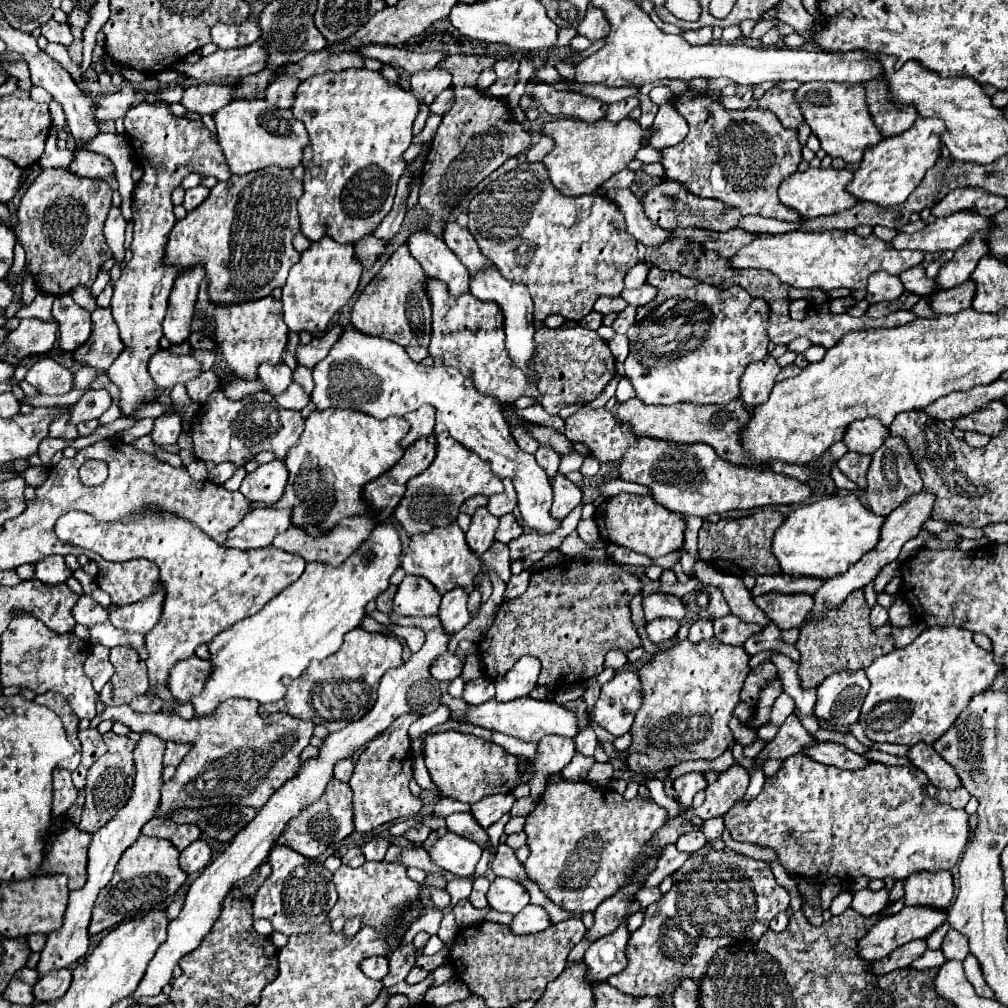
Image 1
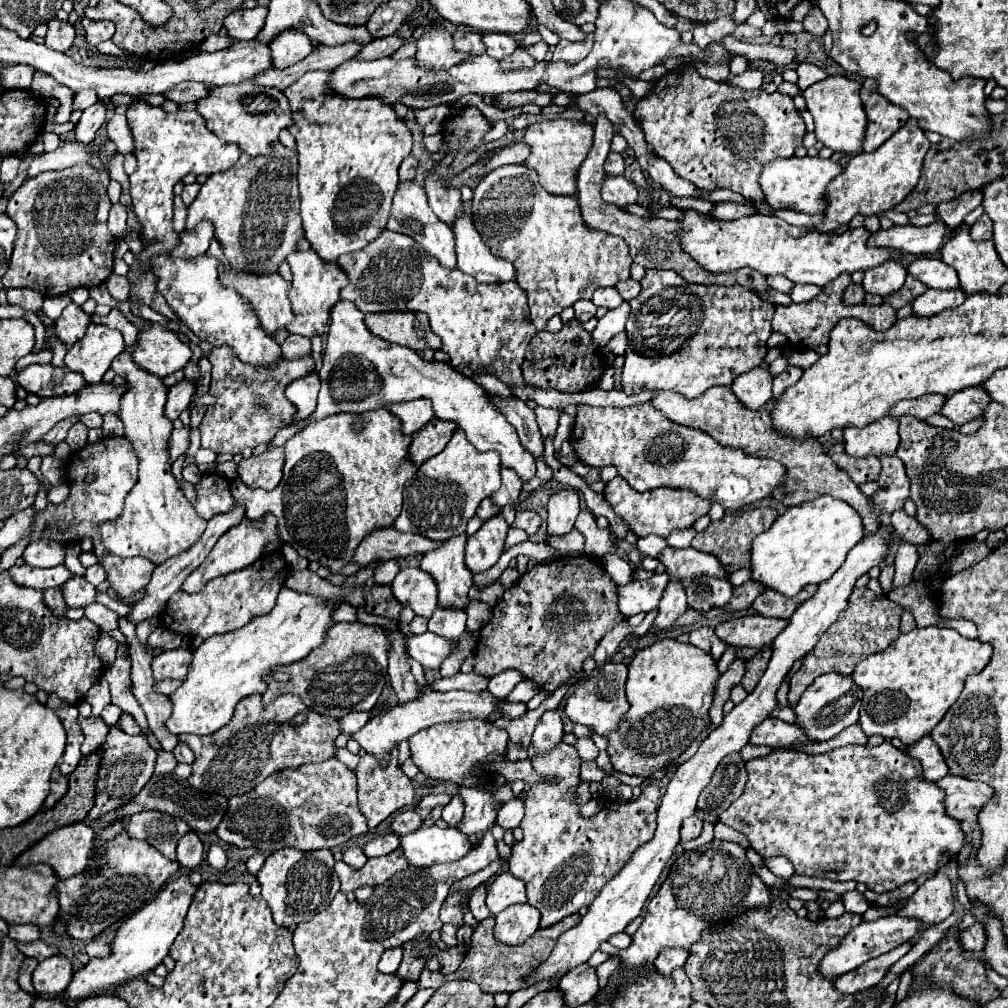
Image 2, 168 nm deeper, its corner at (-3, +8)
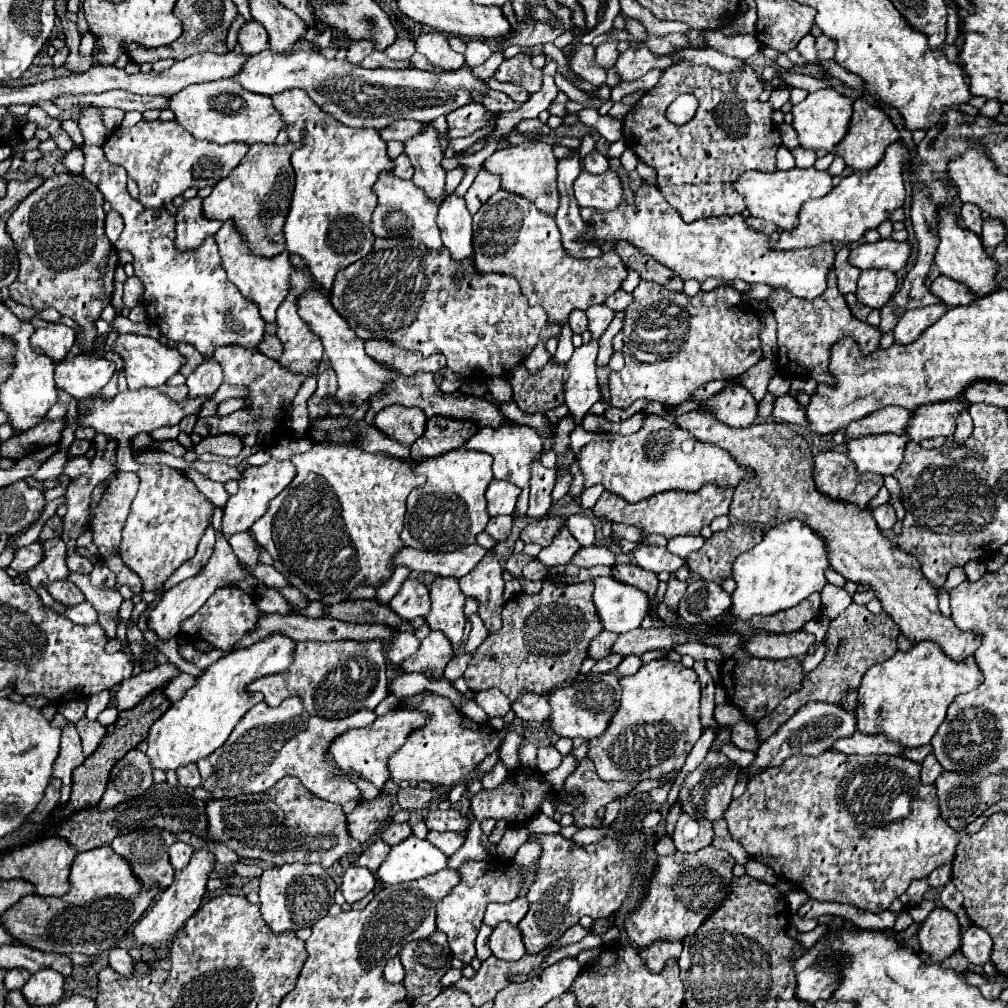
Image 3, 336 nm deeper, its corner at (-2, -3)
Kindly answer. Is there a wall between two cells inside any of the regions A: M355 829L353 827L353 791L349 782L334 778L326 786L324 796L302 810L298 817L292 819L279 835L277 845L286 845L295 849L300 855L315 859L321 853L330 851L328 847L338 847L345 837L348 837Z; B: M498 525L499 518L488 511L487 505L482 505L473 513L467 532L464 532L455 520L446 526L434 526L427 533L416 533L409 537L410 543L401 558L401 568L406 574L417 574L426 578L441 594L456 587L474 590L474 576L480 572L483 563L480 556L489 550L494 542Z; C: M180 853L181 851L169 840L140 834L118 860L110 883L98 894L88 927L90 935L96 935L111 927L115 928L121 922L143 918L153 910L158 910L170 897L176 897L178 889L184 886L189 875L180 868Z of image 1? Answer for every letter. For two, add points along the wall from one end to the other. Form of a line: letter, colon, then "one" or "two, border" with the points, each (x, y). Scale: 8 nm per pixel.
A: one
B: two, border (466, 532), (465, 540), (467, 544), (479, 556)
C: one

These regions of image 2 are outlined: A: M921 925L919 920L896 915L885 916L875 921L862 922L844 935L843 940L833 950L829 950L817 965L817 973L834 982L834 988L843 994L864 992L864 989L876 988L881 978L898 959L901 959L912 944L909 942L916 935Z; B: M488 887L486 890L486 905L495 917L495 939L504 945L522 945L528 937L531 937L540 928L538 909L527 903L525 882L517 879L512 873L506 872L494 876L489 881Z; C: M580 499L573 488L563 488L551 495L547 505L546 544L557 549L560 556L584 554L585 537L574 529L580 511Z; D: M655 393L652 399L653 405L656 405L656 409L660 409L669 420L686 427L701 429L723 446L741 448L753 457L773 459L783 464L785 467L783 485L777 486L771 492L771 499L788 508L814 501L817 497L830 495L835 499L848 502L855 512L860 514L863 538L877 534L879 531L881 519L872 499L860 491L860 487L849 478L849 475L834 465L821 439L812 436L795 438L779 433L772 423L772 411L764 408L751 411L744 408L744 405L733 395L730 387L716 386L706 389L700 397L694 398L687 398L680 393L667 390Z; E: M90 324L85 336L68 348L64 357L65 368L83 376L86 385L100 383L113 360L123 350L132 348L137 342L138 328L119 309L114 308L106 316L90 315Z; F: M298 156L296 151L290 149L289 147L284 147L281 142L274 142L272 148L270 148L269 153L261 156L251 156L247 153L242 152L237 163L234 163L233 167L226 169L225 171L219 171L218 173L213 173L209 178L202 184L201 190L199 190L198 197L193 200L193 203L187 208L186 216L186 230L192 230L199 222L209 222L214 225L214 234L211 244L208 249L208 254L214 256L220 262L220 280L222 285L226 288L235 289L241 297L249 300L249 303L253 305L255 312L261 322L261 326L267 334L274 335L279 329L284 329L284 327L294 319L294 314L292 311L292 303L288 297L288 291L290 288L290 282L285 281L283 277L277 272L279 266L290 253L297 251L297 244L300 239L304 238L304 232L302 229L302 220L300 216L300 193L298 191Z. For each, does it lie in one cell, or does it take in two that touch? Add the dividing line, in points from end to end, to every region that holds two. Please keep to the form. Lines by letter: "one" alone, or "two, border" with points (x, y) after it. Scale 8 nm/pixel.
A: two, border (908, 942), (902, 942), (887, 952), (871, 960), (866, 960), (845, 972), (834, 982)
B: two, border (526, 903), (511, 904), (493, 915)
C: two, border (573, 529), (564, 535), (547, 536)
D: one
E: two, border (90, 324), (99, 323), (116, 329), (122, 335), (126, 349)
F: two, border (215, 235), (224, 257), (234, 268), (276, 272)

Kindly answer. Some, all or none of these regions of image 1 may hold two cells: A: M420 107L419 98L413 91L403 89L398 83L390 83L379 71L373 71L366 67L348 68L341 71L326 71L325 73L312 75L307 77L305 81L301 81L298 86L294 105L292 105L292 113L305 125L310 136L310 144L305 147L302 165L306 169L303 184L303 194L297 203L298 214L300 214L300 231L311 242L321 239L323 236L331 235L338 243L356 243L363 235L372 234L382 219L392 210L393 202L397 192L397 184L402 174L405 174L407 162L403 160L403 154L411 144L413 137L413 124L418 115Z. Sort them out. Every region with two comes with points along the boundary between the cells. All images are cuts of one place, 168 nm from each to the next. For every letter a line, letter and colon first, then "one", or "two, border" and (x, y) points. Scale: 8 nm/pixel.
A: one

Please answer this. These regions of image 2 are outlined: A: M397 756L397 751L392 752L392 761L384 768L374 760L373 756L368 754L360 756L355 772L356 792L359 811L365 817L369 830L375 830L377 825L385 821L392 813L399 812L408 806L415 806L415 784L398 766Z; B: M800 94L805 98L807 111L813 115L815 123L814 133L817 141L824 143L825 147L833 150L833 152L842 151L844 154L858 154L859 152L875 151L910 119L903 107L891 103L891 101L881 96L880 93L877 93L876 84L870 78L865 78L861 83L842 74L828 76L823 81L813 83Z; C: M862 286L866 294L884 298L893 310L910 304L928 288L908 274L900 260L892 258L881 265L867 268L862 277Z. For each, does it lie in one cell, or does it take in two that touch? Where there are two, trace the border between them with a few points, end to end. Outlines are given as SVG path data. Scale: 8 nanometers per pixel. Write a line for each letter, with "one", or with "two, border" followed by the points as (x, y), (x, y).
A: one
B: two, border (862, 83), (859, 90), (859, 98), (866, 117), (863, 139), (861, 141), (862, 151)
C: two, border (907, 273), (903, 284), (895, 292), (883, 297)

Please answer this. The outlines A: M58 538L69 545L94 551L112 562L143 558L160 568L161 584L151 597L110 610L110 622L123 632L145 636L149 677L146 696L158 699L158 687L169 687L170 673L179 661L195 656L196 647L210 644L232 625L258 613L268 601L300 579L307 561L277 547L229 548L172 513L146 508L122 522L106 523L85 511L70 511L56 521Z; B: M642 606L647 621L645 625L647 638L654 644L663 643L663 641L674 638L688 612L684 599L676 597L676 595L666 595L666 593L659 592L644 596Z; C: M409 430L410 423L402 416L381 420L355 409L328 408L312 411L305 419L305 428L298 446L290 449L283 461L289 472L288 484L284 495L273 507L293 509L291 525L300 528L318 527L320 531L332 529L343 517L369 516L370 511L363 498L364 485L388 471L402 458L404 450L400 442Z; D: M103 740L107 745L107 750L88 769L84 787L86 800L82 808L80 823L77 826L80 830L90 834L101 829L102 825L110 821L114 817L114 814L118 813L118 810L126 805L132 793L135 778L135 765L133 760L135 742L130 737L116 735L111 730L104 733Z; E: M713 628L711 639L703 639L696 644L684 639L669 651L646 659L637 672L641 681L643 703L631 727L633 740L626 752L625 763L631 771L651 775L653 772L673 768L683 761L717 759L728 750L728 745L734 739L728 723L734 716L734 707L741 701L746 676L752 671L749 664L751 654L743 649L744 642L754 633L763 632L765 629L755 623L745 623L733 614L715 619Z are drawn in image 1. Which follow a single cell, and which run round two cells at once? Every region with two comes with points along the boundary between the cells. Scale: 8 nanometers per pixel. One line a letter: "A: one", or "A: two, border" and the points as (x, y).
A: two, border (160, 584), (163, 593), (161, 612), (155, 625), (144, 635)
B: two, border (647, 622), (667, 617), (673, 618), (680, 623)
C: one
D: one
E: two, border (713, 637), (727, 644), (740, 644), (742, 646)

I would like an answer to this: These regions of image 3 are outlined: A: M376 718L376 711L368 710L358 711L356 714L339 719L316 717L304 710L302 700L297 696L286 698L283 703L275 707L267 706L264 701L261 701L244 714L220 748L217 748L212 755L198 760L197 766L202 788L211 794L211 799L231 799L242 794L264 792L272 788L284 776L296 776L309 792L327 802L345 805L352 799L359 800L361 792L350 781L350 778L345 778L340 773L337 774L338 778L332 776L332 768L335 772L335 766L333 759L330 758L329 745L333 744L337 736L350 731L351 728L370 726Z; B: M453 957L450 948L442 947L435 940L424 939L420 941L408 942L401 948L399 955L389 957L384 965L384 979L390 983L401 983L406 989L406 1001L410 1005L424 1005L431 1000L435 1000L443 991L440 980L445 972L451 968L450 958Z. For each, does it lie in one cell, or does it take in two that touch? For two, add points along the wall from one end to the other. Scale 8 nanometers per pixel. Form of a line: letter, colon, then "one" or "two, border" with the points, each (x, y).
A: one
B: two, border (399, 955), (404, 970), (401, 983)

